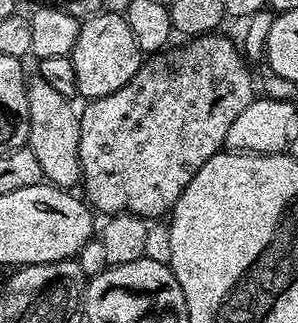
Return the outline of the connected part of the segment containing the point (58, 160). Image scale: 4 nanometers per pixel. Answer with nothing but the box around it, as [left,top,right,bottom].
[27,77,82,189]

